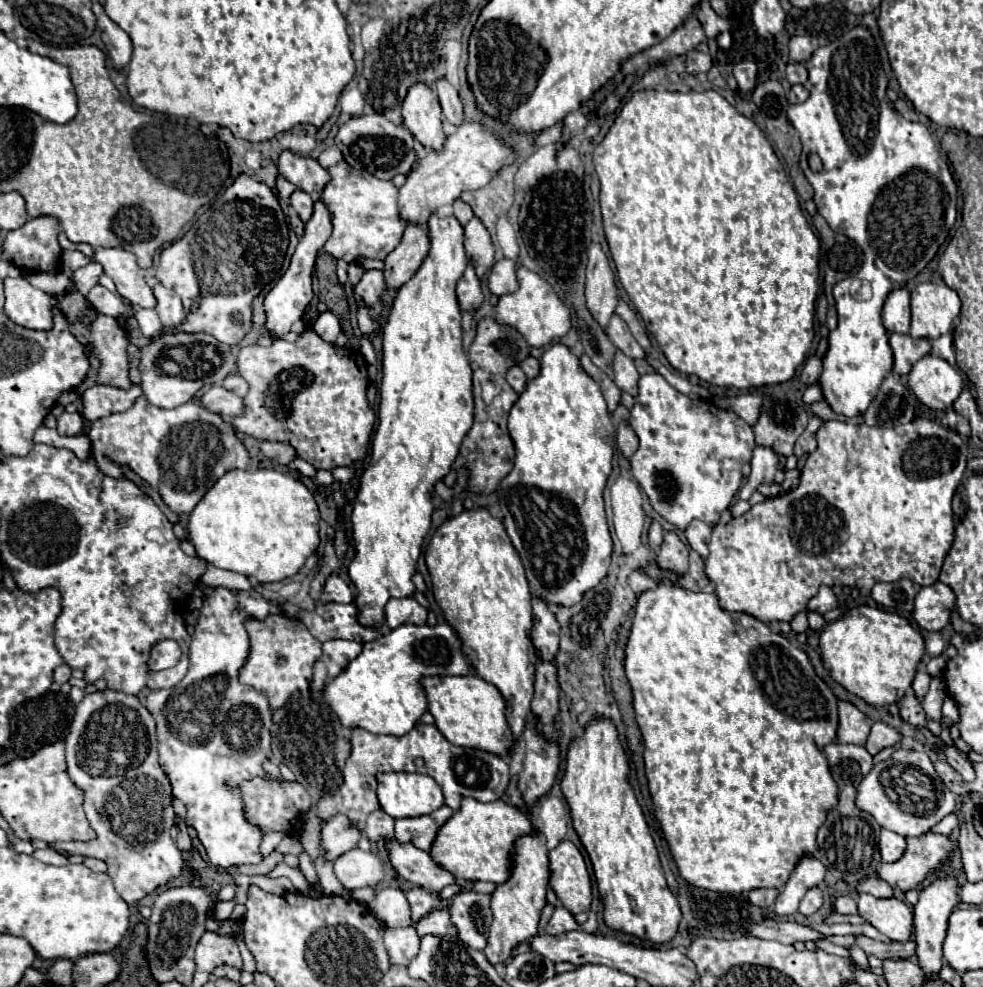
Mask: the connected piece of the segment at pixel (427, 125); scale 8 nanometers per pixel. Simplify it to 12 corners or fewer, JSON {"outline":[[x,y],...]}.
{"outline":[[415,84],[403,122],[421,146],[437,152],[445,132],[435,90]]}

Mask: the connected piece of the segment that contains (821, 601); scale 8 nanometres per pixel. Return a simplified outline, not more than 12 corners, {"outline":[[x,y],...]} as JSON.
{"outline":[[821,586],[807,610],[825,614],[839,606],[839,598],[829,586]]}

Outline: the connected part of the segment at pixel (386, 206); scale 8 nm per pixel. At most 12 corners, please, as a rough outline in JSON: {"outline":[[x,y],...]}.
{"outline":[[347,162],[317,196],[347,264],[385,260],[407,222],[393,182]]}

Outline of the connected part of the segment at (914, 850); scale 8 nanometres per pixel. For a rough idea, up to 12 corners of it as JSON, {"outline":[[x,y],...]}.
{"outline":[[941,834],[907,838],[897,862],[879,864],[879,878],[907,892],[951,852]]}

